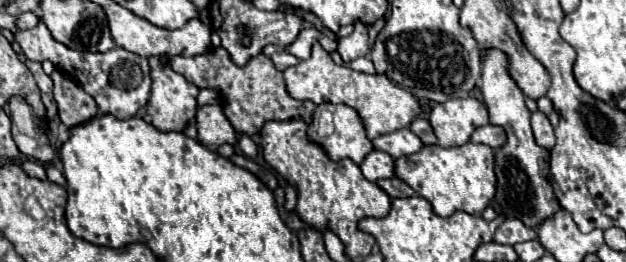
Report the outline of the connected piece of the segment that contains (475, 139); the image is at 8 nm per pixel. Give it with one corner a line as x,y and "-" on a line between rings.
484,125
484,127
478,127
472,137
470,137
472,143
484,143
492,149
498,149
504,141
506,141
506,133
502,127
496,127
496,125

